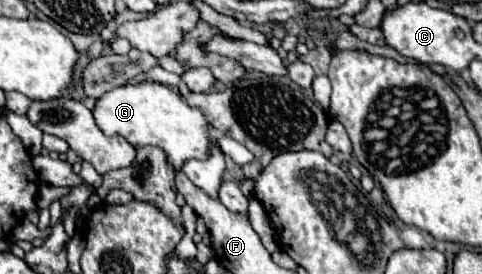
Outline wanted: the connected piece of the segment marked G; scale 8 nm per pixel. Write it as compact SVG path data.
M144 81L138 85L120 85L112 91L106 91L96 99L96 107L92 109L96 125L106 135L120 135L130 141L134 147L158 145L166 151L168 161L180 171L186 159L206 159L208 145L214 141L212 129L204 119L200 109L192 109L180 93L174 93L170 87Z

